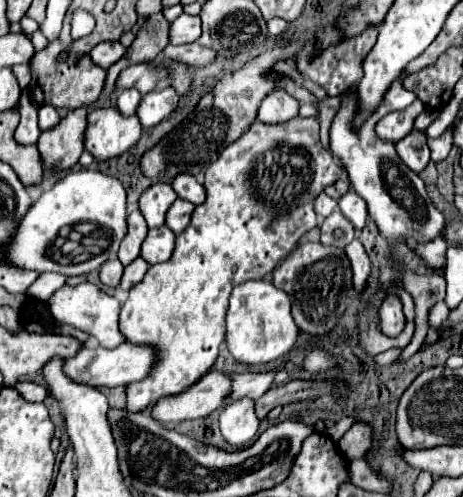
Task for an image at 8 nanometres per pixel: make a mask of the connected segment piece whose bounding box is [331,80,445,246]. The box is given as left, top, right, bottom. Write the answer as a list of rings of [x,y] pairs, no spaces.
[[[395,80],[391,84],[391,90],[387,90],[379,106],[379,112],[375,112],[357,132],[351,130],[351,120],[357,110],[355,96],[349,96],[343,100],[341,110],[331,126],[331,150],[343,162],[355,192],[367,202],[369,216],[375,220],[379,234],[389,242],[389,246],[395,246],[407,238],[413,238],[417,244],[429,242],[440,236],[445,226],[445,217],[429,198],[423,180],[415,172],[407,170],[403,162],[399,162],[399,156],[395,154],[393,144],[379,142],[379,138],[375,138],[375,122],[379,118],[393,111],[405,110],[415,100],[417,96],[411,90],[403,88],[401,80]]]

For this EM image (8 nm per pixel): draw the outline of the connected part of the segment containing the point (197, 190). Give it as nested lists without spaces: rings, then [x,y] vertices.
[[[177,174],[173,180],[173,190],[177,192],[179,198],[191,202],[191,204],[203,204],[205,202],[205,188],[201,182],[197,182],[191,174]]]

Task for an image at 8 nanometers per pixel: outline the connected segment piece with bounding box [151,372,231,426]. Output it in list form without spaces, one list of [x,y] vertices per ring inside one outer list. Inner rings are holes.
[[[207,372],[195,382],[195,386],[191,384],[179,394],[159,398],[151,410],[151,418],[161,426],[203,418],[223,406],[223,398],[227,398],[229,386],[229,376],[221,372]]]

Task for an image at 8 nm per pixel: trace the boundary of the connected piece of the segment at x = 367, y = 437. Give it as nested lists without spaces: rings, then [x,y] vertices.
[[[357,422],[347,430],[347,434],[337,442],[337,446],[347,460],[353,460],[363,458],[373,448],[373,442],[375,442],[375,430],[371,422]]]

